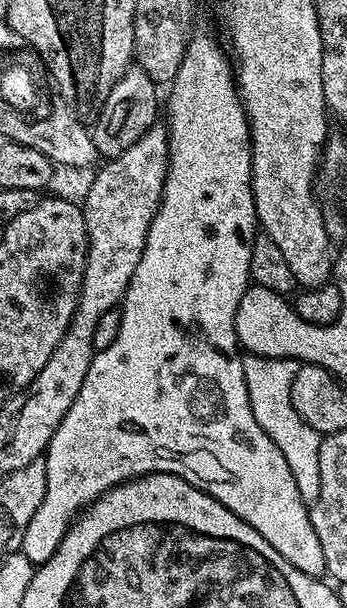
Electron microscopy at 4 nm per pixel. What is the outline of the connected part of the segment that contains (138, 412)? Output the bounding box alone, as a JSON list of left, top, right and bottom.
[22,38,327,577]

